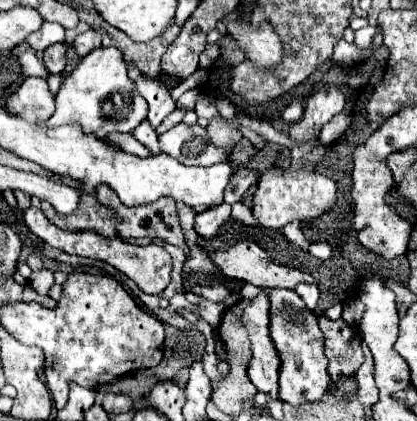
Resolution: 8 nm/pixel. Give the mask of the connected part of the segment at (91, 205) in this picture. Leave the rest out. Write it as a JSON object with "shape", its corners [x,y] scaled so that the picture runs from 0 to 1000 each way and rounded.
{"shape":[[[225,463],[192,468],[192,492],[173,511],[134,511],[134,501],[125,501],[125,487],[115,482],[101,482],[101,506],[125,534],[158,549],[230,549],[235,558],[259,568],[278,563],[278,553],[269,549],[269,501],[249,501],[249,492],[235,487],[235,473]]]}

